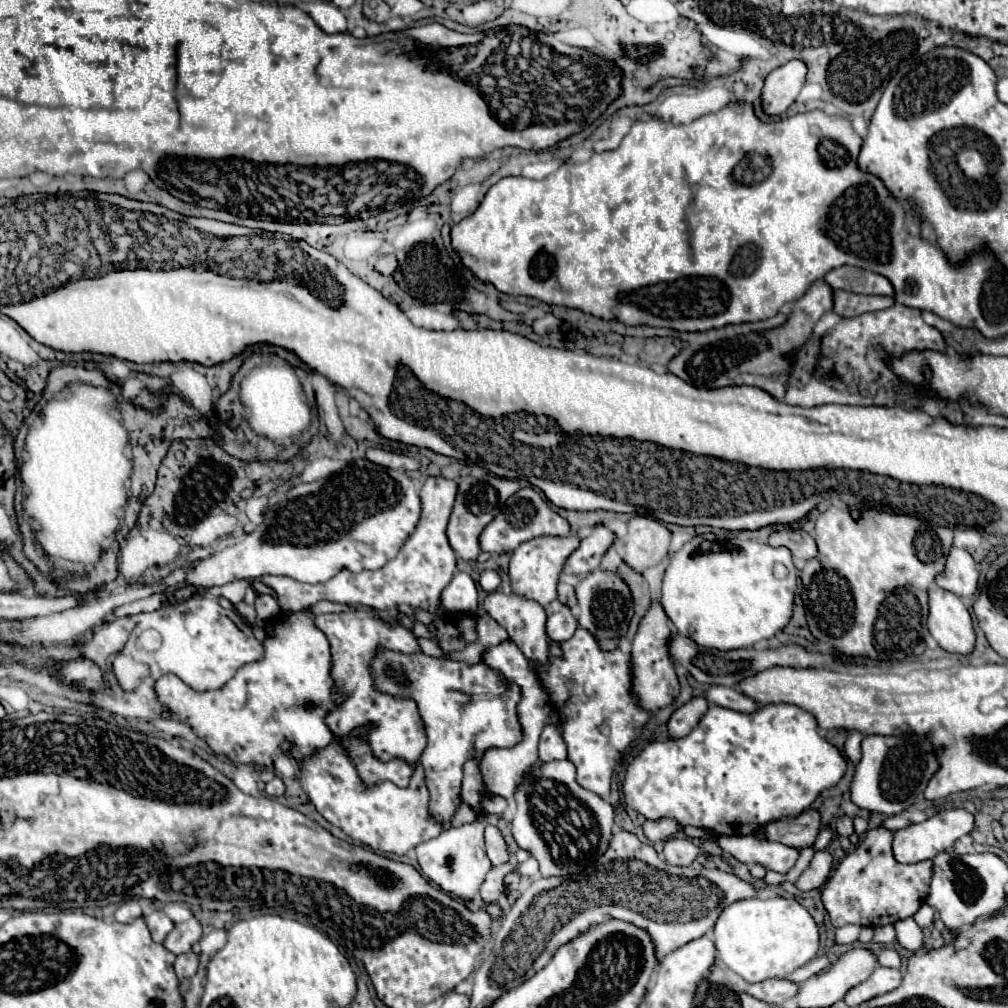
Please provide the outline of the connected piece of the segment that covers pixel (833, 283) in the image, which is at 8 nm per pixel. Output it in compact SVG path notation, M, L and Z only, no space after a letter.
M837 267L831 269L825 275L825 281L831 289L843 289L851 293L863 293L863 295L889 295L893 297L893 285L877 273L859 269L859 267Z

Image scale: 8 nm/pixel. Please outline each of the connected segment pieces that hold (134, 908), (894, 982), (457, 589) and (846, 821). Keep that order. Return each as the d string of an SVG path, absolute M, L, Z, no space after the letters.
M135 901L123 903L123 905L117 909L117 913L115 913L115 919L121 921L121 923L129 923L129 921L133 921L135 917L141 917L141 909L139 909L139 905L137 905Z
M877 967L871 977L867 981L863 981L861 985L853 987L847 995L845 995L845 1003L849 1007L857 1007L877 995L889 993L893 989L897 989L901 983L901 971L899 969L889 969L889 967Z
M457 572L441 593L441 603L445 611L471 615L479 607L476 582L464 572Z
M839 815L835 829L837 829L837 833L839 833L841 837L849 837L849 835L853 833L853 819L847 817L847 815Z

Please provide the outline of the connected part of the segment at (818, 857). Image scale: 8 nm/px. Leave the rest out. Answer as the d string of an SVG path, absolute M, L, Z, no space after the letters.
M817 851L809 863L809 867L801 873L801 877L795 881L795 885L801 889L801 891L811 891L811 889L819 889L829 873L831 873L831 867L833 867L833 857L829 851Z

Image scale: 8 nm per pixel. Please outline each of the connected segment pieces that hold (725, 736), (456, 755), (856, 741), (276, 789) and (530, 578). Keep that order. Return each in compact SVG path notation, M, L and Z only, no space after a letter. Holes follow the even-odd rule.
M709 705L699 725L683 739L649 743L627 767L623 793L631 809L645 819L675 817L681 825L711 829L717 835L749 835L777 819L803 813L823 789L833 787L845 773L845 759L817 733L811 713L795 705L765 705L753 713L739 713Z
M379 651L375 661L373 661L373 677L375 677L375 685L377 689L389 693L389 695L397 695L397 697L413 697L419 705L419 715L425 723L425 731L427 731L427 747L421 755L421 763L425 767L425 779L427 779L427 787L431 793L431 815L437 821L447 821L453 811L459 805L459 795L461 795L461 779L463 779L463 763L475 753L475 755L483 755L483 751L487 751L489 747L513 747L515 743L519 743L521 739L521 727L519 721L515 719L517 711L517 701L519 701L519 687L517 685L503 685L503 689L499 693L493 695L493 699L479 699L479 695L469 695L463 691L455 689L455 679L467 679L467 691L487 691L493 693L493 689L489 689L489 681L501 679L501 675L493 669L489 669L483 661L479 661L475 667L467 667L465 663L459 661L451 661L449 657L443 659L435 659L429 657L425 653L413 653L413 655L403 655L403 653L395 653L395 651ZM387 667L395 669L397 673L401 673L407 683L397 681L395 677L387 675ZM473 669L485 669L485 677L481 677L481 681L477 683L477 675Z
M851 731L845 739L845 755L849 757L851 763L859 763L859 753L861 753L861 739L863 735L859 731Z
M273 777L269 783L267 783L267 787L265 787L265 793L269 795L269 797L277 797L277 795L283 795L285 793L285 785L283 785L283 781L281 781L281 777Z
M575 533L567 537L535 537L527 543L521 543L513 553L511 553L511 563L509 563L509 579L511 579L511 589L527 599L535 599L543 607L547 607L555 597L557 597L557 579L563 569L565 559L579 547L579 537Z

